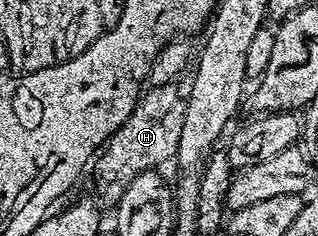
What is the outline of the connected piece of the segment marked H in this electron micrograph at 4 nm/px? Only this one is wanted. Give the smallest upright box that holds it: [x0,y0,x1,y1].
[93,79,193,206]

